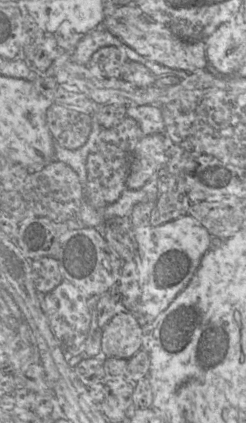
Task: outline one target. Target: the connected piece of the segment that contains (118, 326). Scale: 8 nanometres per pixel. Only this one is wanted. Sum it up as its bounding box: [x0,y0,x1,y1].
[101,312,142,358]

